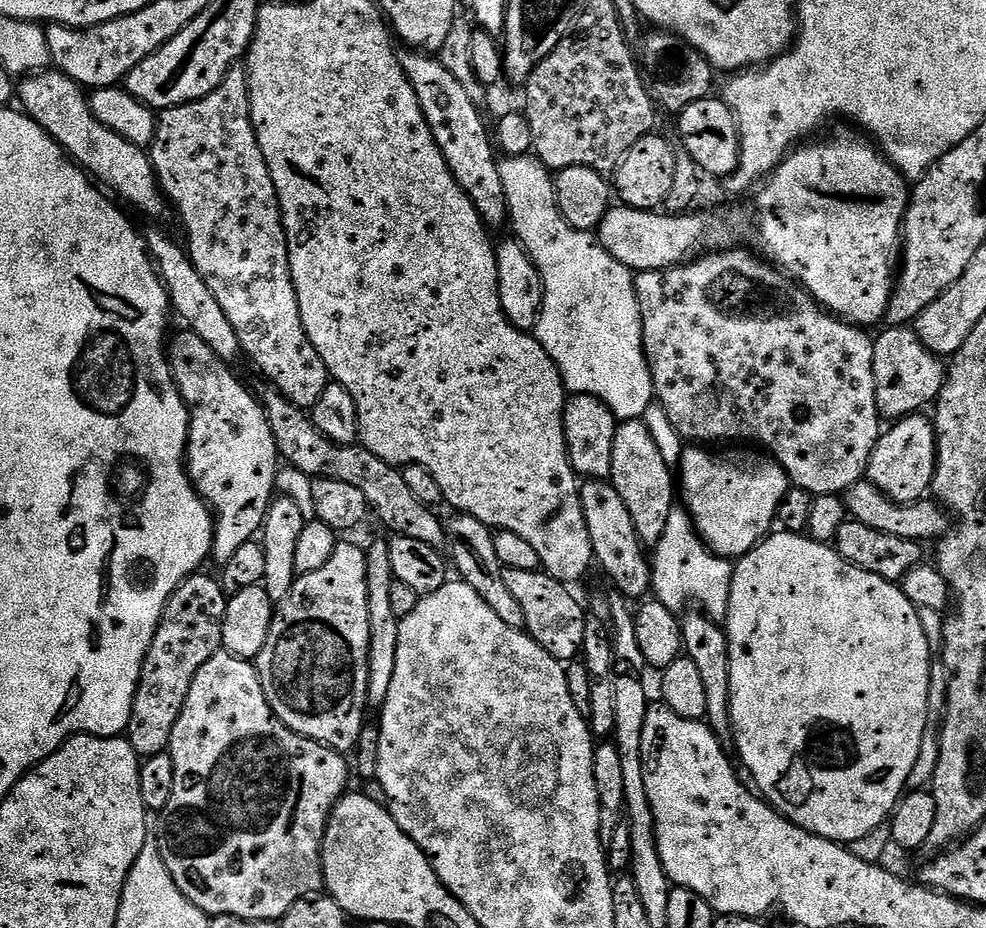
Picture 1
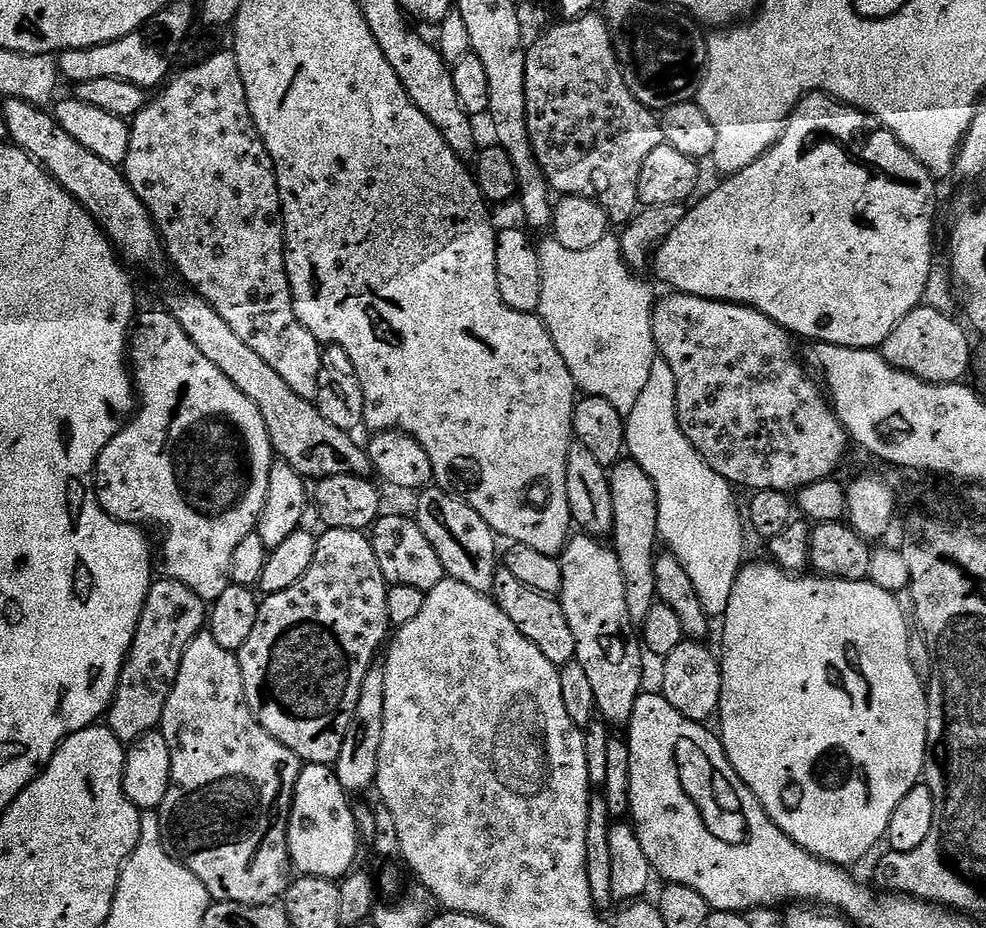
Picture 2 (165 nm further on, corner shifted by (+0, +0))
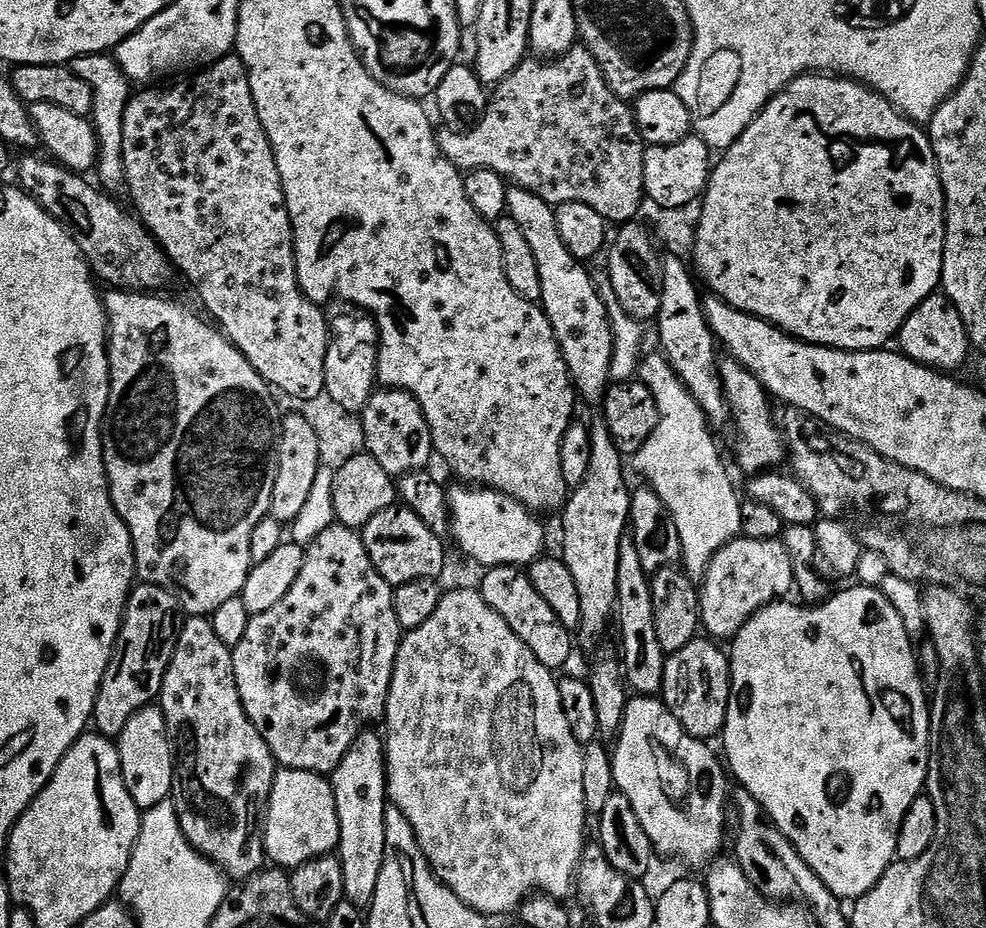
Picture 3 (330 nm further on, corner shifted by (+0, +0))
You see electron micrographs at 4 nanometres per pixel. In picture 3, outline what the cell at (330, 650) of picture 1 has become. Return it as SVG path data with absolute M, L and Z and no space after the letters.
M335 522L305 547L302 570L298 574L298 579L294 581L294 586L290 586L286 598L282 598L282 602L276 603L272 609L249 619L246 635L242 637L242 642L238 642L238 646L232 649L234 678L242 706L246 710L250 722L254 722L258 734L262 734L266 746L270 746L272 757L276 760L277 765L294 770L330 774L336 769L338 762L342 762L342 758L346 754L346 750L350 750L354 738L358 738L360 732L376 722L372 720L378 719L379 716L381 719L385 715L394 674L394 662L398 658L398 646L402 639L398 614L394 614L393 591L392 585L386 582L386 578L382 578L382 574L378 574L378 570L374 570L374 562L370 562L370 554L366 554L363 535L355 528L347 528L346 525Z

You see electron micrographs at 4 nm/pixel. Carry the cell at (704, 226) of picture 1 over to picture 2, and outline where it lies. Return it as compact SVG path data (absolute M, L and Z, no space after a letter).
M809 94L792 109L787 120L784 121L778 135L773 142L756 160L746 165L740 172L731 173L709 196L704 196L696 205L689 207L682 222L678 222L678 227L670 233L670 238L666 238L658 245L654 252L654 269L656 268L656 276L664 284L669 284L669 289L677 290L686 296L697 296L698 298L706 298L707 300L725 300L727 304L745 304L748 308L758 310L762 314L766 314L766 318L770 318L774 322L778 322L778 326L782 326L793 337L799 338L801 341L817 342L820 344L833 344L834 346L842 346L843 348L871 348L879 349L884 343L884 339L890 334L890 330L894 330L894 326L898 326L898 322L902 322L902 318L906 318L906 314L910 314L915 308L921 307L924 291L928 288L928 283L932 280L932 243L936 240L936 184L937 181L928 173L926 166L922 166L922 162L918 162L918 158L914 158L914 154L910 154L910 150L906 150L899 142L898 138L894 138L894 134L890 134L886 129L879 126L873 127L873 132L868 132L869 117L861 112L859 108L851 108L848 104L842 104L838 100L832 99L831 96L823 94Z

